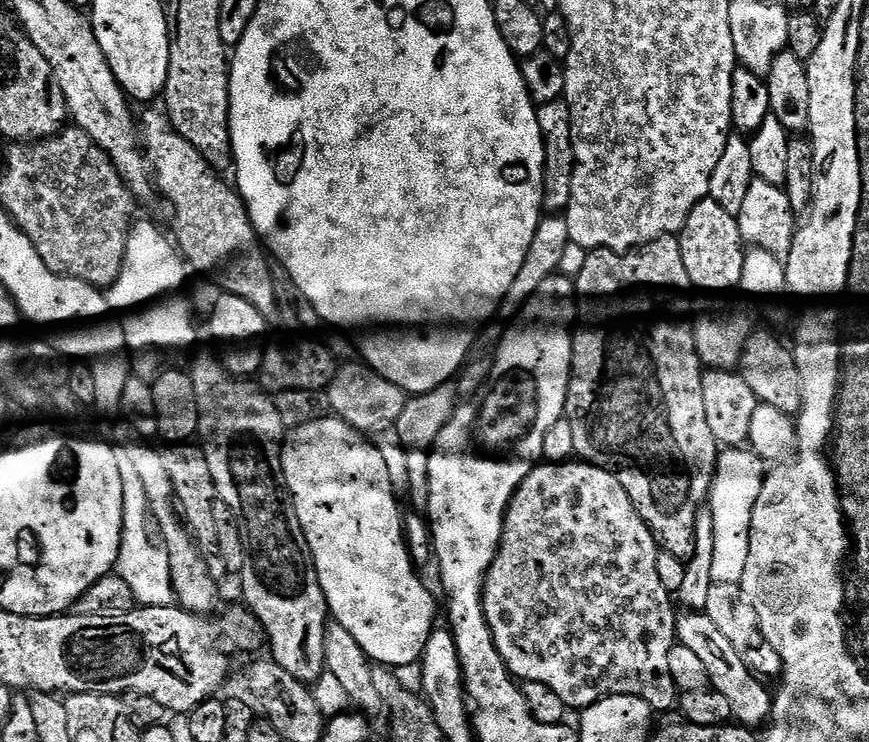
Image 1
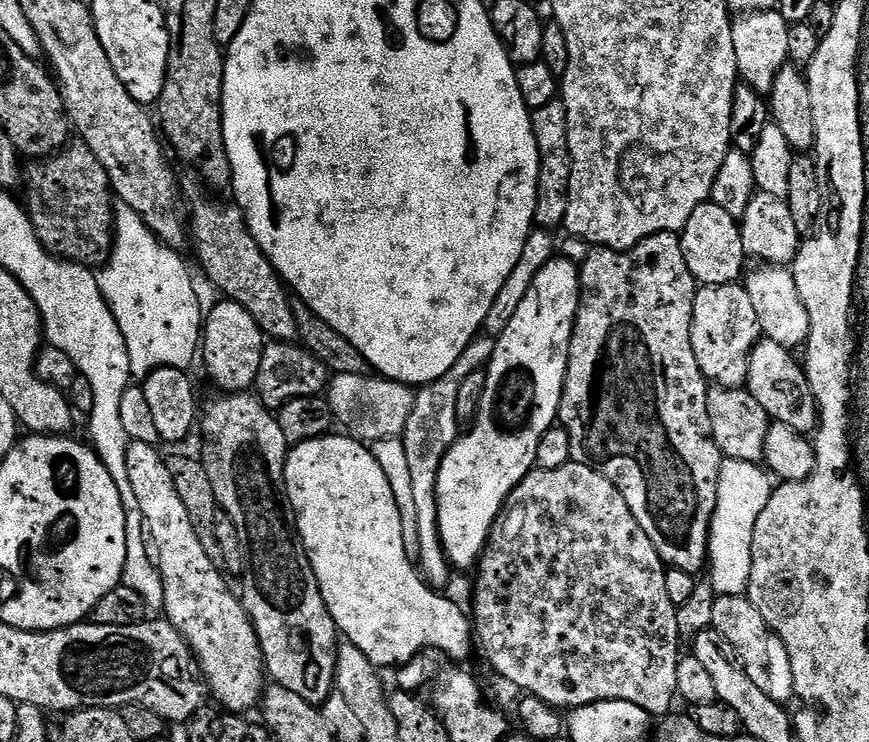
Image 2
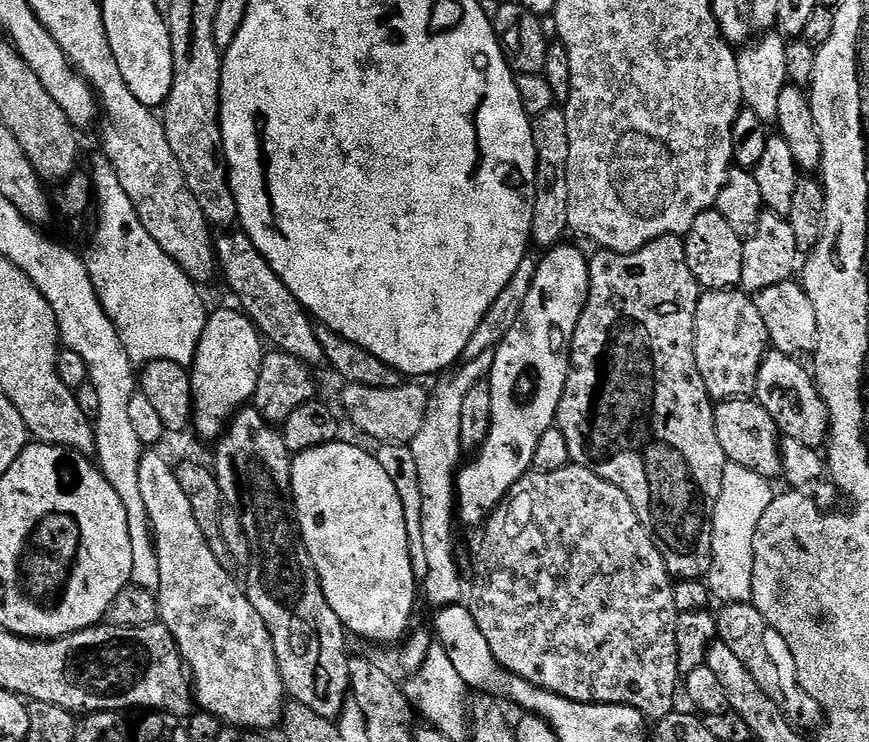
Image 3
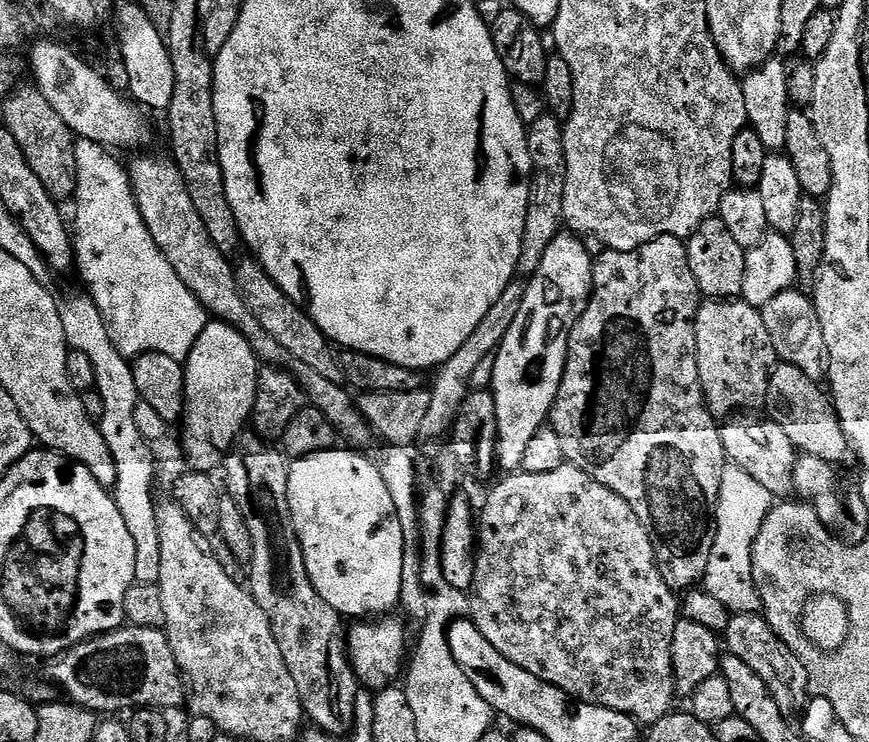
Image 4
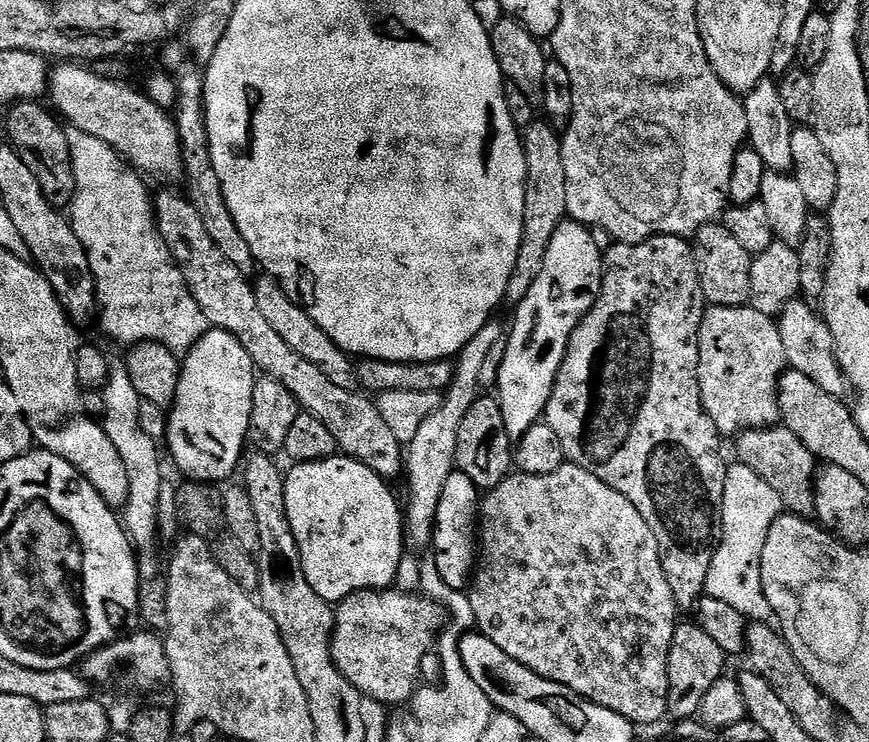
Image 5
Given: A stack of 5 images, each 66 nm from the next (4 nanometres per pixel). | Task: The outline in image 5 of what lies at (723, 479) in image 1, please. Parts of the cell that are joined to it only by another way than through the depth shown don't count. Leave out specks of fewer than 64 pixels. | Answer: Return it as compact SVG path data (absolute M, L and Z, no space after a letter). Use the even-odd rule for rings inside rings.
M739 462L728 464L728 477L724 487L724 501L720 503L720 539L716 553L710 562L710 574L706 574L705 593L738 610L749 621L764 622L770 609L762 590L762 546L770 534L770 526L782 514L782 505L774 489L766 486L750 466Z

